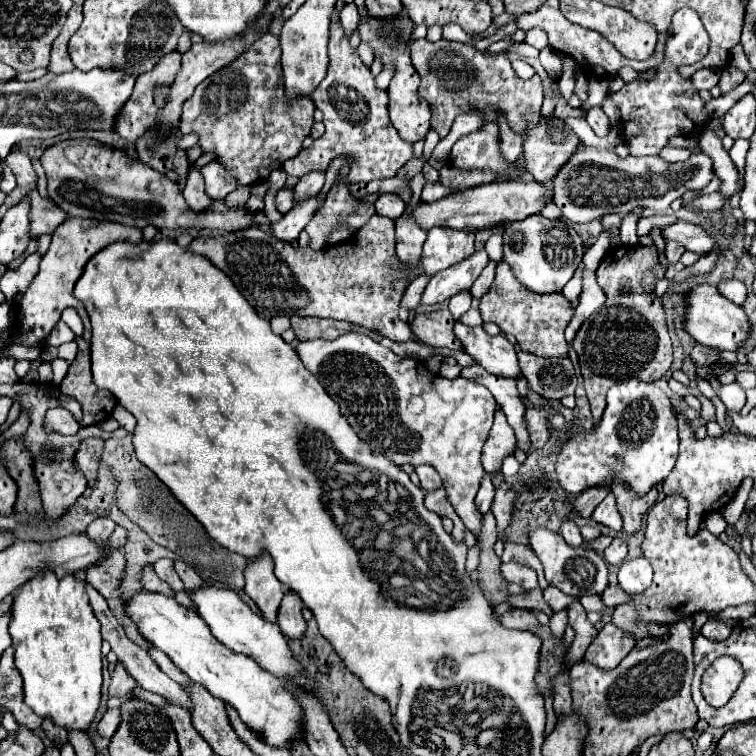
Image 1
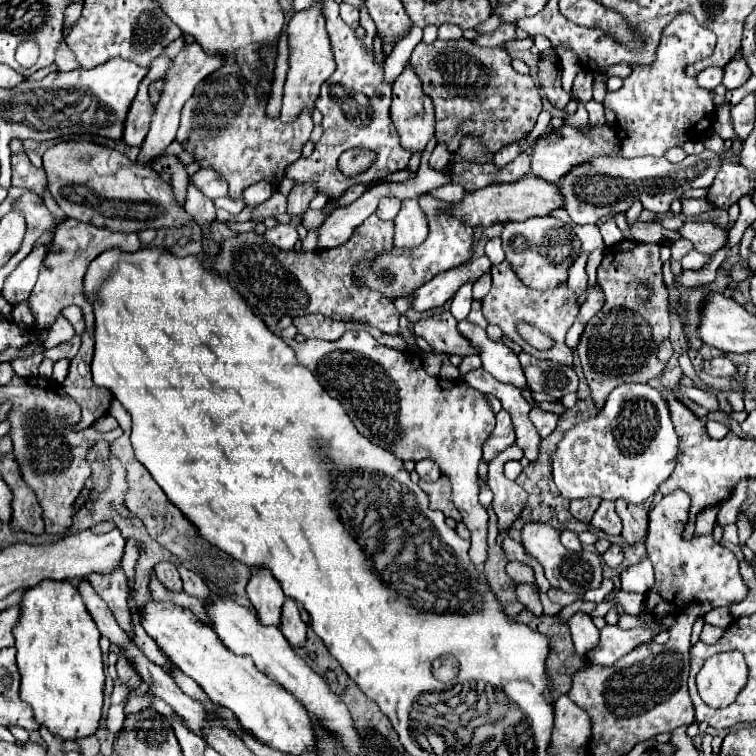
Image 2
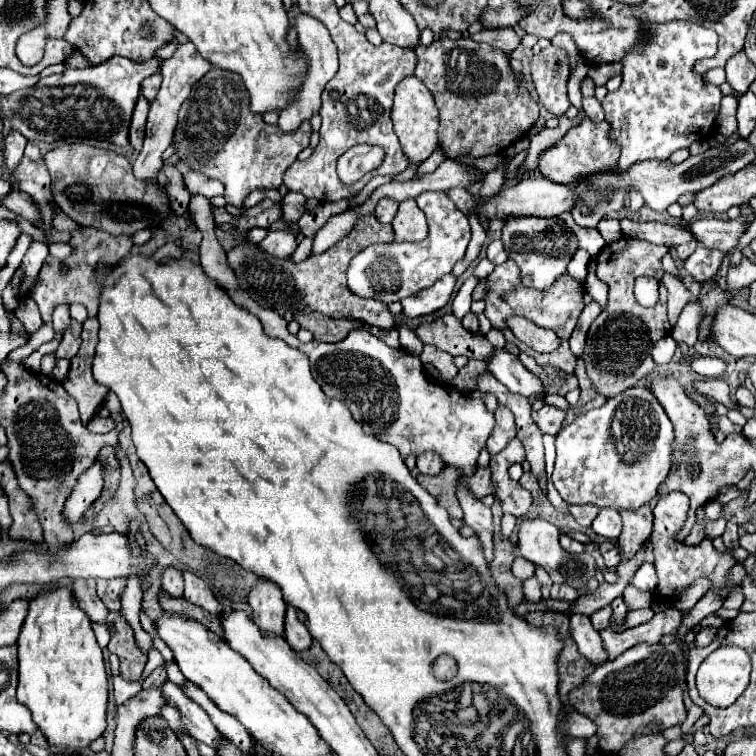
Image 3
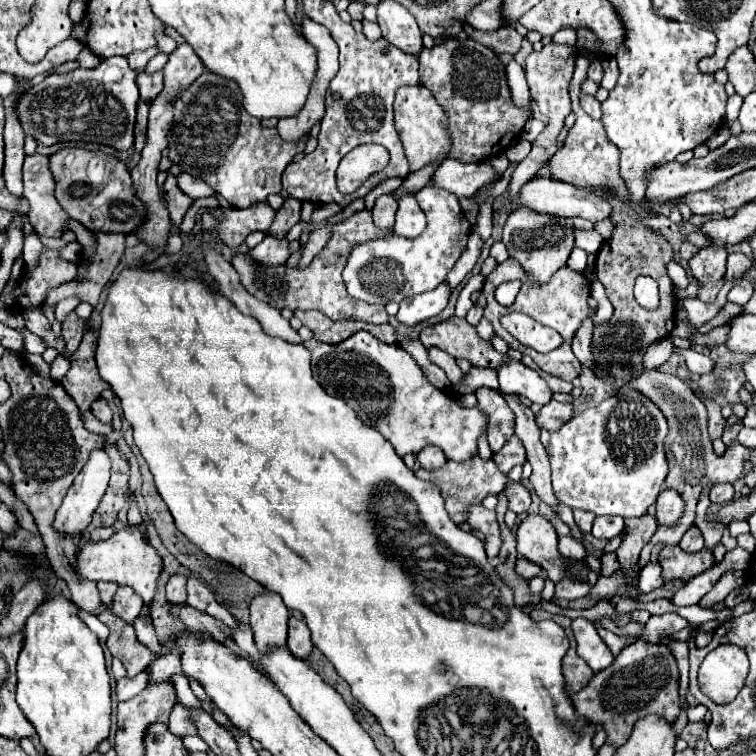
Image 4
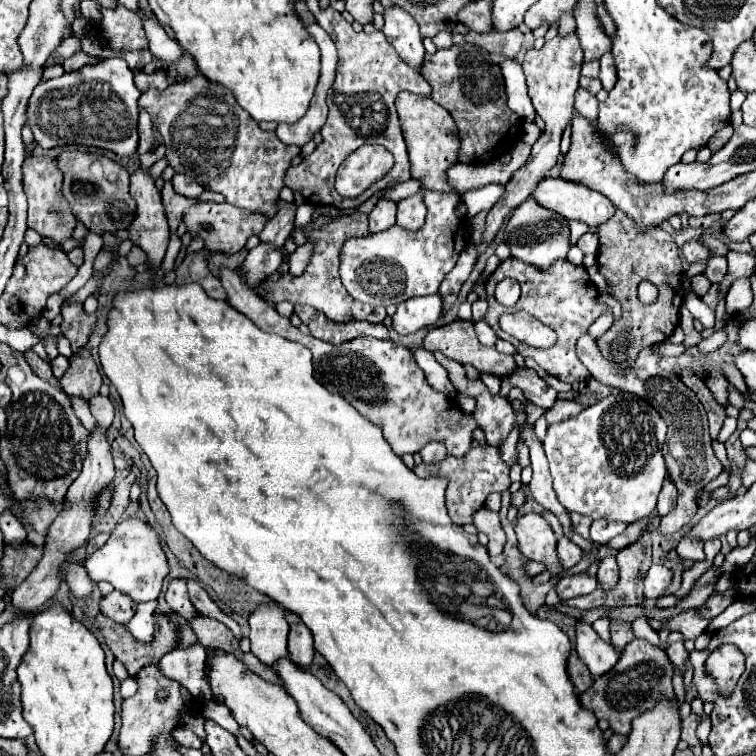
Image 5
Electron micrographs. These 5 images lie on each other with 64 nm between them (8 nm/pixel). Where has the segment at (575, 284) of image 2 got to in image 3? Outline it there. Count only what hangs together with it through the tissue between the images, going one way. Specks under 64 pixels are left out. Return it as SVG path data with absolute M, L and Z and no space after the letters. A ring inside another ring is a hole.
M580 250L572 256L570 264L568 264L568 274L578 280L578 282L584 282L586 280L586 272L588 272L588 260L590 260L590 254L586 250Z

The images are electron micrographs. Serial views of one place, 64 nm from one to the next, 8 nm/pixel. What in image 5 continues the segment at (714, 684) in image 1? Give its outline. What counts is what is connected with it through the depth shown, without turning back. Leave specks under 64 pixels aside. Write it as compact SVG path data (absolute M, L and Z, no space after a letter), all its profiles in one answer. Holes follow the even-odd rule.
M732 644L716 648L716 652L712 652L712 656L708 658L708 674L714 676L716 684L720 684L724 696L732 692L742 672L744 672L744 654Z

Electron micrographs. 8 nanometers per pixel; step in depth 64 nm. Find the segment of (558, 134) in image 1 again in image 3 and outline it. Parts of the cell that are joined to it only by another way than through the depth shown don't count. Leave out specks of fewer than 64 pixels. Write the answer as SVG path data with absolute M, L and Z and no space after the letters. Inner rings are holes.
M584 118L578 126L572 126L568 134L552 148L548 148L538 162L538 170L552 182L558 184L574 184L586 176L600 174L600 172L612 172L618 168L618 150L620 146L612 142L608 136L610 128L608 122L592 122L590 118Z

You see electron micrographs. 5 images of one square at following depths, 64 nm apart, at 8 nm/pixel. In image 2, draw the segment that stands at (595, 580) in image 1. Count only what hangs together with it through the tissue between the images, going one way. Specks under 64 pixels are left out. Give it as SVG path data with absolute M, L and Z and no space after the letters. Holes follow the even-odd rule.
M532 522L532 524L524 524L522 528L522 546L524 550L542 564L544 574L548 578L548 582L556 588L562 588L564 592L572 592L582 596L588 588L598 588L602 582L602 566L600 566L600 556L592 554L592 552L568 552L562 544L560 544L560 534L558 530L554 530L548 524L542 522Z

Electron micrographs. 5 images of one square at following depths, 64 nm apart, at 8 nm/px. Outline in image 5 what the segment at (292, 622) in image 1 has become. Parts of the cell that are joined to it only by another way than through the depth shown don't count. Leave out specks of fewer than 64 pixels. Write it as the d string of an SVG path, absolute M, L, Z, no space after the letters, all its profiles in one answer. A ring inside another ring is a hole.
M302 622L290 626L288 652L290 652L290 660L298 668L308 670L308 666L312 664L312 658L314 658L314 646L312 646L312 634Z

